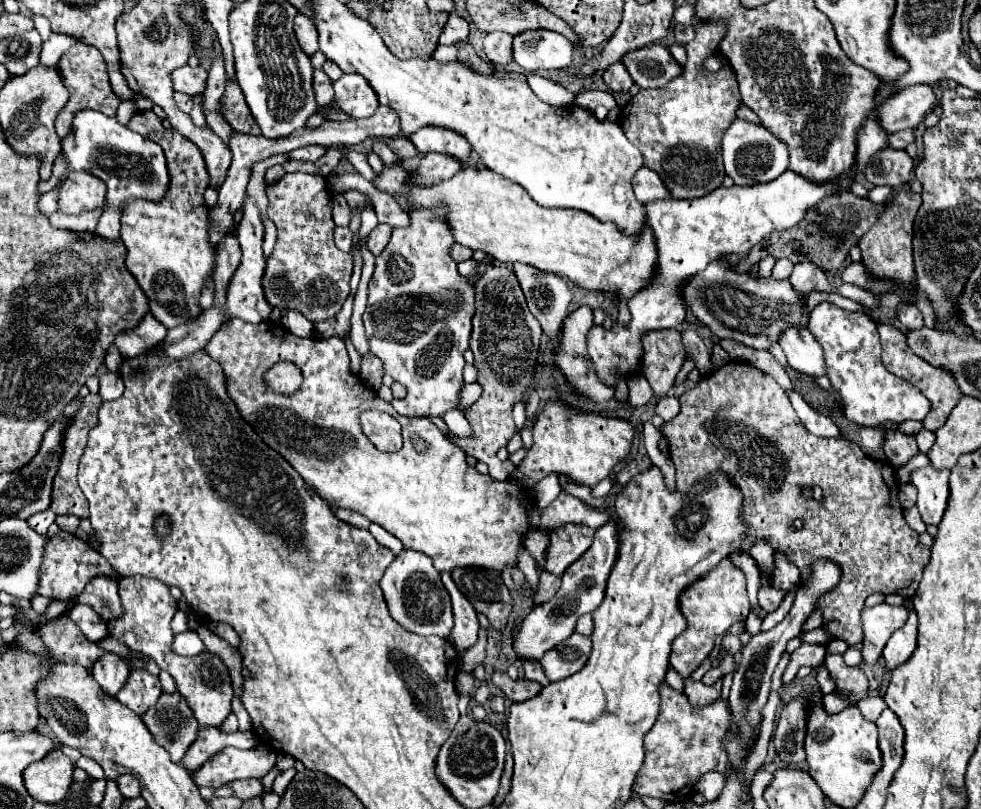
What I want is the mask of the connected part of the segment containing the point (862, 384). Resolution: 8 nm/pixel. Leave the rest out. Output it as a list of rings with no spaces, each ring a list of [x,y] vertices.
[[[818,303],[808,319],[808,331],[824,349],[826,377],[842,397],[846,419],[860,427],[880,427],[884,421],[902,423],[908,419],[922,421],[930,411],[928,399],[908,381],[892,375],[880,361],[880,339],[872,319],[864,313],[850,313],[832,303]]]

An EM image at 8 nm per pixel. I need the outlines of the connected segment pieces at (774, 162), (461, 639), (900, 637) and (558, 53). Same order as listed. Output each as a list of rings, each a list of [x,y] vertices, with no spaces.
[[[736,119],[724,133],[722,155],[724,155],[726,175],[736,185],[756,185],[756,183],[774,181],[788,167],[788,147],[778,137],[774,137],[766,127],[742,119]]]
[[[442,573],[442,583],[448,589],[450,597],[452,597],[452,607],[454,607],[454,629],[448,637],[448,641],[452,641],[454,649],[458,653],[470,649],[476,639],[478,639],[478,613],[476,609],[468,603],[468,599],[458,591],[458,587],[454,585],[450,573]]]
[[[910,609],[910,615],[908,615],[908,621],[902,629],[894,631],[892,637],[888,639],[884,651],[882,651],[882,657],[884,657],[884,667],[886,667],[886,675],[880,689],[881,697],[886,692],[888,683],[890,683],[890,671],[896,669],[898,665],[906,663],[914,649],[916,649],[916,625],[918,625],[918,617],[914,613],[914,609]]]
[[[538,29],[514,37],[514,61],[526,71],[566,69],[572,65],[572,43],[554,31]]]

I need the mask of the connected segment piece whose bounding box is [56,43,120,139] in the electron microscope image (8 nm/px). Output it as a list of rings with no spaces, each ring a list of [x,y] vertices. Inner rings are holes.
[[[76,43],[74,47],[70,47],[60,57],[58,67],[60,67],[60,77],[64,77],[64,85],[70,92],[70,99],[60,111],[60,117],[56,117],[56,133],[58,133],[60,139],[64,139],[68,135],[76,111],[98,109],[98,111],[102,111],[108,117],[116,115],[120,99],[116,99],[116,95],[112,93],[112,87],[110,87],[110,81],[108,81],[108,73],[106,73],[106,65],[104,65],[104,57],[100,57],[100,53],[96,53],[94,47]]]

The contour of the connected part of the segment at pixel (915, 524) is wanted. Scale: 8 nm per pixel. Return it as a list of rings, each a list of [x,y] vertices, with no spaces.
[[[916,507],[906,509],[906,511],[904,511],[904,517],[906,517],[908,525],[910,525],[916,533],[924,533],[924,531],[926,531],[926,525],[924,525],[924,521],[920,519],[920,513],[918,513],[918,509],[916,509]]]

